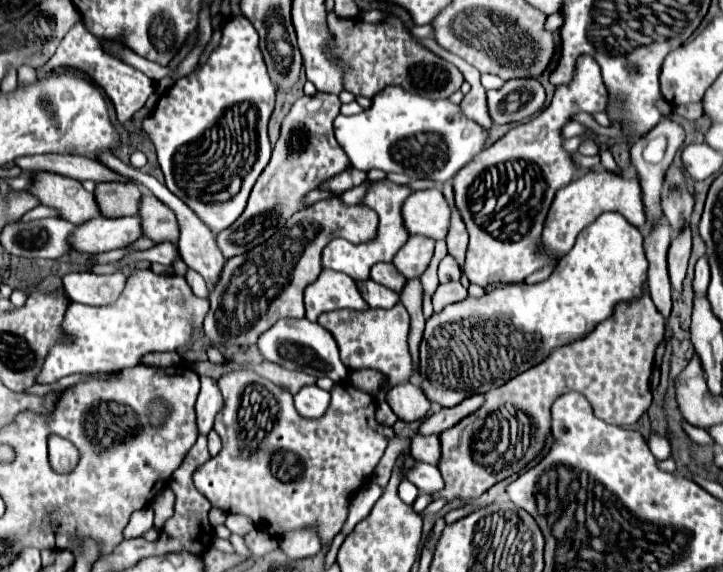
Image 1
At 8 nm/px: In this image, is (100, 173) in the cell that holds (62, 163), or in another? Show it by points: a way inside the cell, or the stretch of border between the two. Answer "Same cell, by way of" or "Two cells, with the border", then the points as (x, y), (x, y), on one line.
Same cell, by way of (81, 170)

